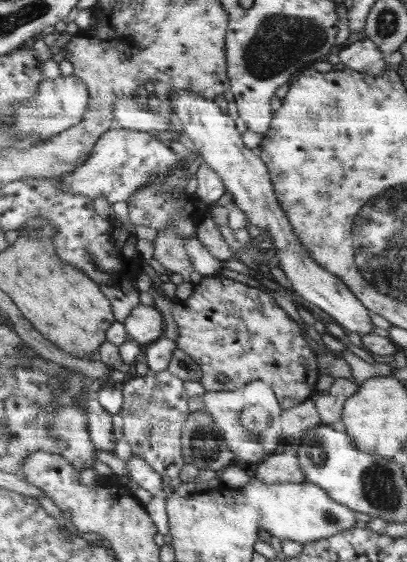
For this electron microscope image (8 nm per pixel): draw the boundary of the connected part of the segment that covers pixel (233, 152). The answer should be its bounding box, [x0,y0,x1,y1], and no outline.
[169,91,374,335]

